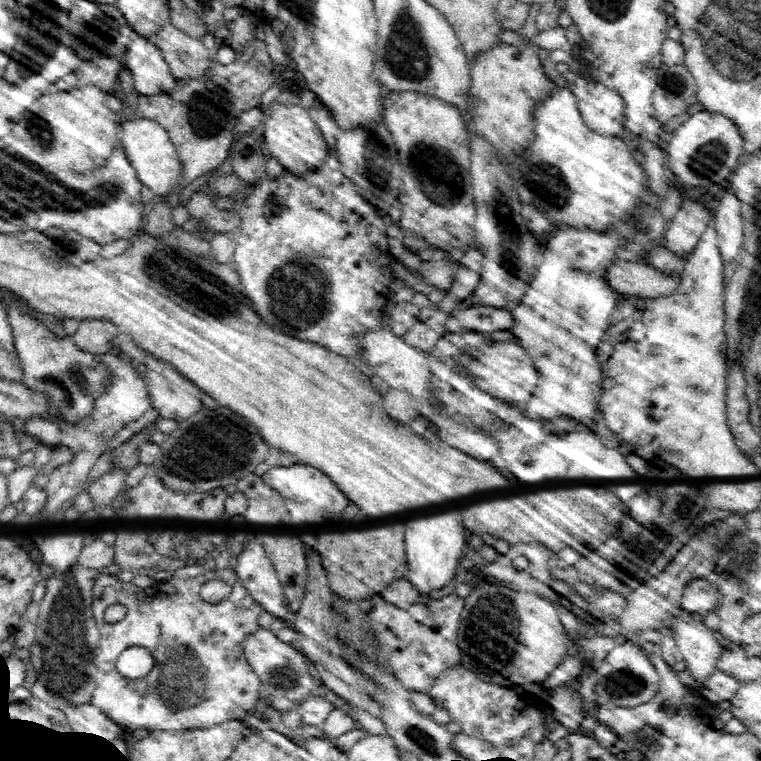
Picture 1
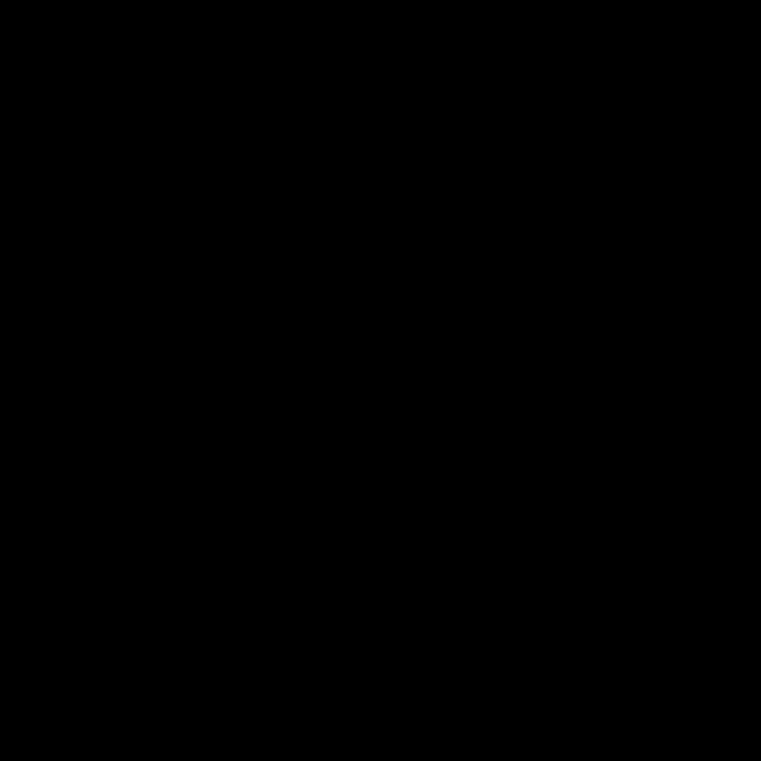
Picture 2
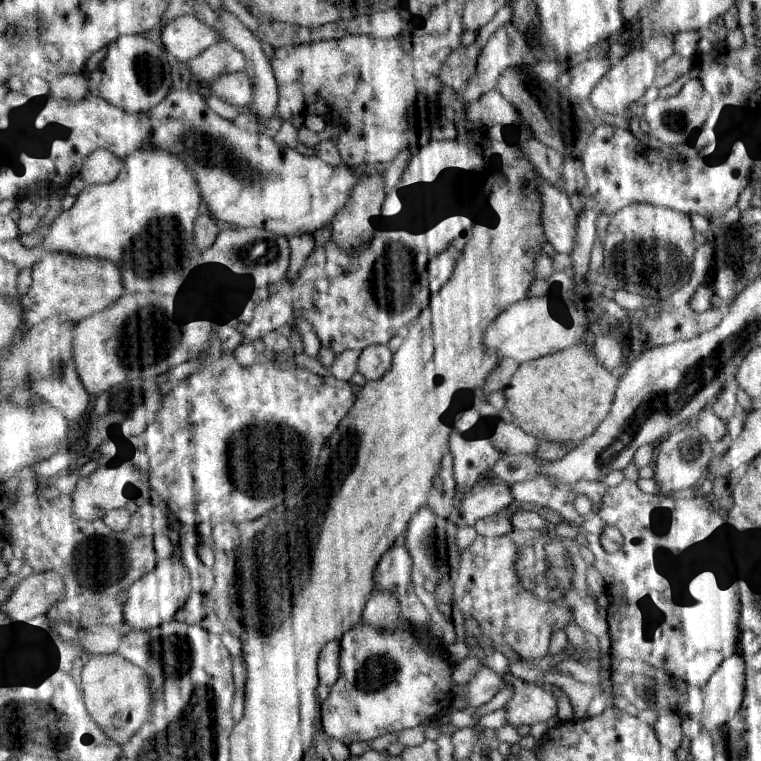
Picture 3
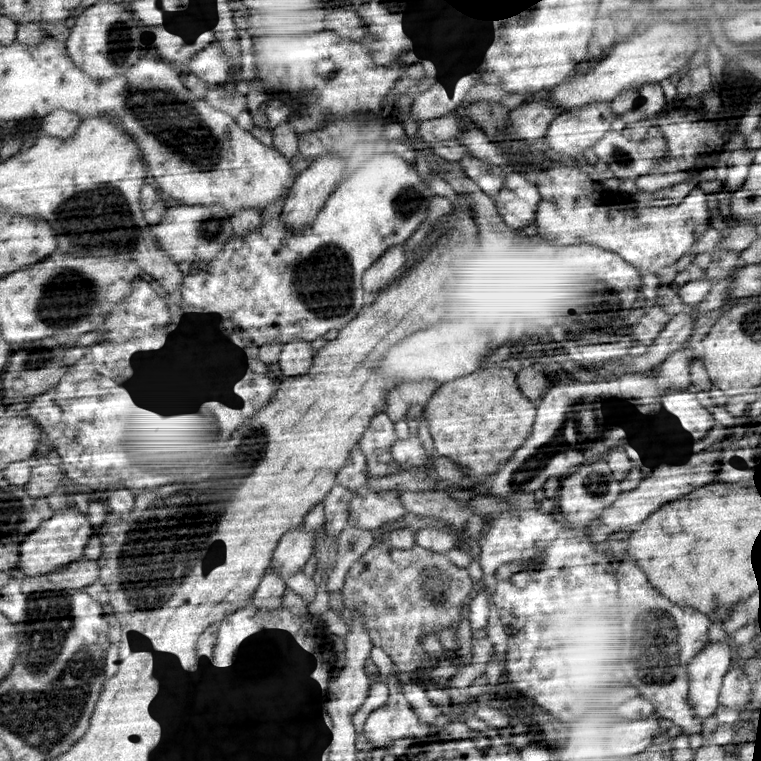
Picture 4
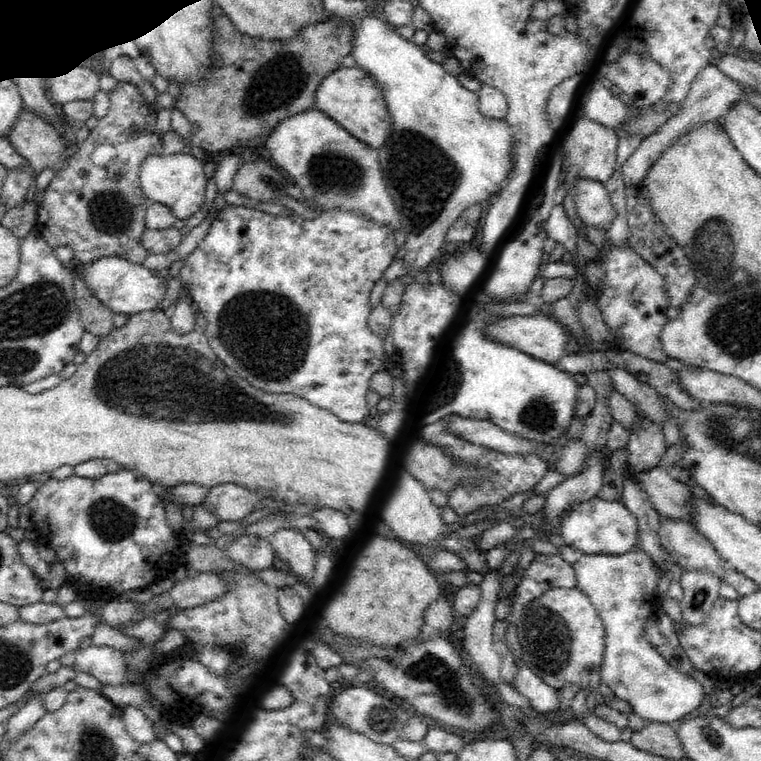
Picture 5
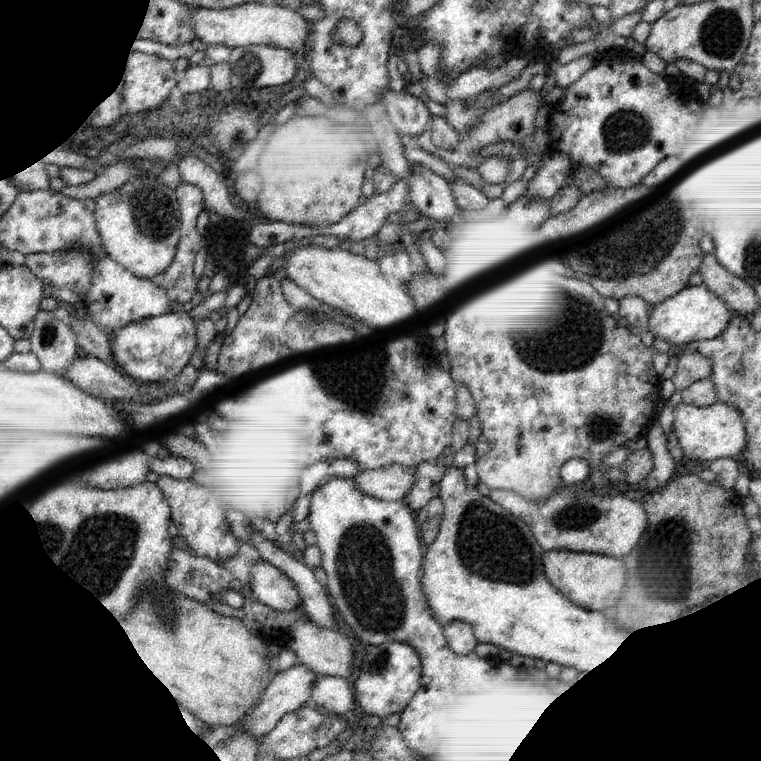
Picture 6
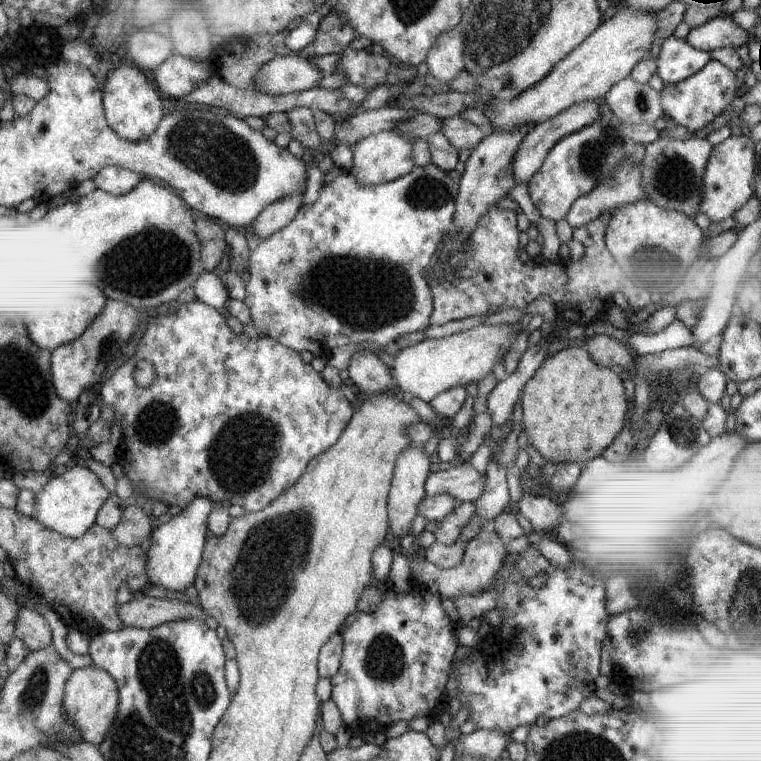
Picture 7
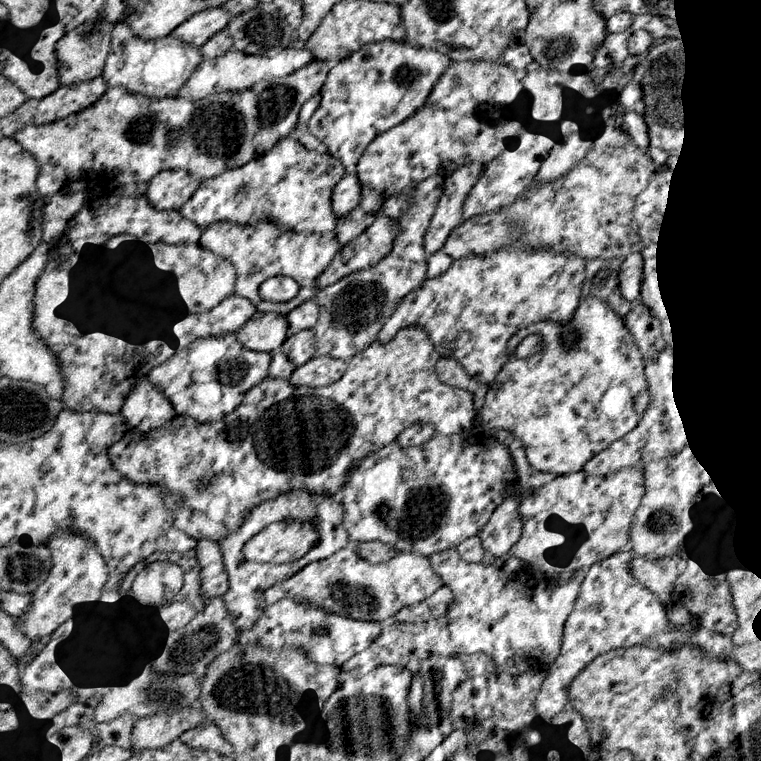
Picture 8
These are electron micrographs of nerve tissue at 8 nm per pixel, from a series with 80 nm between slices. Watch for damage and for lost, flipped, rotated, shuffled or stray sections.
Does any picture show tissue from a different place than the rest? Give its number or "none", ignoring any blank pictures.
8

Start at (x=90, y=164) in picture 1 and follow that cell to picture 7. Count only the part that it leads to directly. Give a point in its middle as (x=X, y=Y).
(x=93, y=698)

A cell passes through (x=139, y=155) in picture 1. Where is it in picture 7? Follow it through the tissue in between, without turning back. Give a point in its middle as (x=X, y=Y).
(x=176, y=548)

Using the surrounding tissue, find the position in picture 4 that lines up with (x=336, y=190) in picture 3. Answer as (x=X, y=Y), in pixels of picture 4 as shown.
(x=287, y=181)

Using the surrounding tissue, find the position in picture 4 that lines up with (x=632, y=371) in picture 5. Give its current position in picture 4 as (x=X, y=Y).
(x=391, y=104)

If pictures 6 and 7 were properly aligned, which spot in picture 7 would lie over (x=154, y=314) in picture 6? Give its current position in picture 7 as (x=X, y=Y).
(x=585, y=197)

